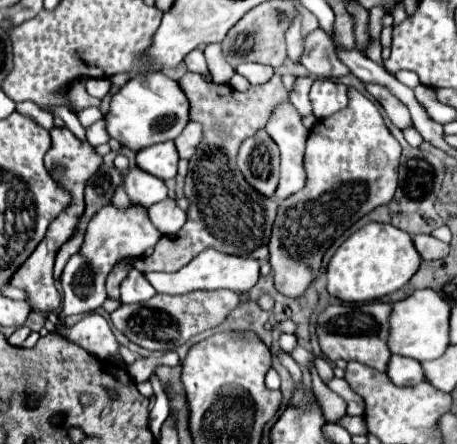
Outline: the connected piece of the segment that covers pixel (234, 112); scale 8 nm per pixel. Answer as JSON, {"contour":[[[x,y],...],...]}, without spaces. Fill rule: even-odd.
{"contour":[[[187,73],[183,79],[179,79],[179,85],[185,89],[191,101],[191,121],[203,123],[205,131],[199,151],[189,161],[189,173],[185,179],[185,197],[191,201],[187,211],[187,223],[181,227],[179,233],[163,235],[155,251],[145,257],[145,261],[143,257],[135,259],[135,265],[139,271],[145,273],[179,271],[195,255],[199,255],[199,251],[205,251],[207,247],[215,247],[223,253],[239,257],[265,261],[269,257],[267,243],[277,215],[277,203],[255,193],[243,181],[243,177],[239,177],[235,157],[239,145],[267,125],[273,109],[289,101],[289,93],[281,83],[279,75],[275,75],[265,85],[251,85],[245,93],[239,93],[229,85],[207,83],[195,73]]]}

